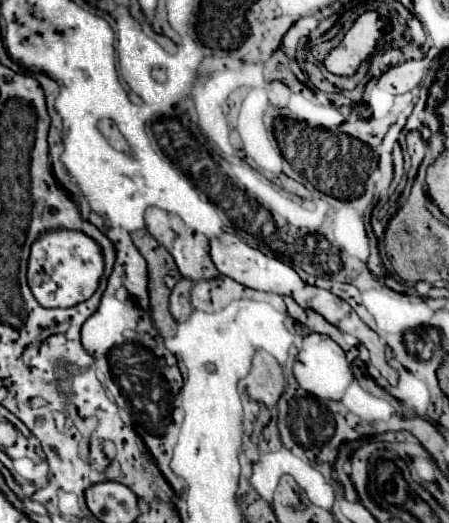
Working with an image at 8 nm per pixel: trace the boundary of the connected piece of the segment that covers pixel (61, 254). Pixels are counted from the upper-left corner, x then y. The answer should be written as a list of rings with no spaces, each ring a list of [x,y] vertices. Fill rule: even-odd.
[[[48,232],[36,240],[28,260],[28,286],[44,308],[70,308],[96,292],[104,260],[100,246],[82,232]]]

